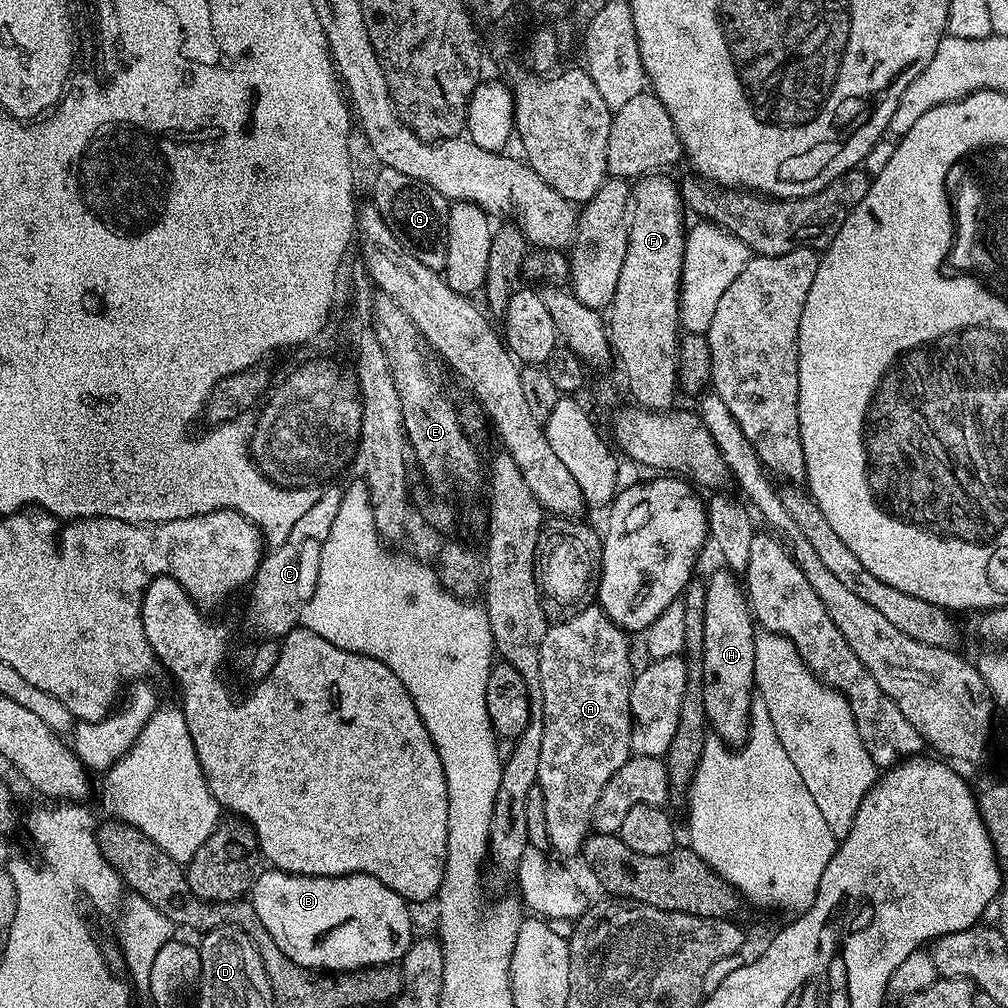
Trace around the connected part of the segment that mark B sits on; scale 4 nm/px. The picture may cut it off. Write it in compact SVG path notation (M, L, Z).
M269 867L255 877L250 885L250 899L262 926L270 933L270 938L298 966L323 970L329 974L354 972L358 968L371 968L374 964L395 964L403 961L408 947L412 945L412 916L408 913L409 901L390 890L378 878L365 872L355 872L345 876L303 876L290 874L281 868Z

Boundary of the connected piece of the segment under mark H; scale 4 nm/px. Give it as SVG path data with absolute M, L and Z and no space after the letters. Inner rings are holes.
M727 570L707 577L705 586L705 654L702 665L704 676L704 713L708 719L707 727L729 746L739 746L748 737L750 722L750 702L754 695L754 654L756 653L757 625L754 623L752 609L748 606L746 589L733 573Z

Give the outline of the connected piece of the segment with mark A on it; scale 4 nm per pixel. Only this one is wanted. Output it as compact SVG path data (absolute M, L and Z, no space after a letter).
M590 606L582 610L574 618L563 622L556 622L549 627L548 633L542 638L540 651L540 689L542 690L542 710L544 711L544 729L542 730L542 758L538 758L538 786L542 790L542 798L546 806L546 834L551 851L560 856L572 856L584 847L584 840L590 835L592 828L592 811L602 794L606 790L606 782L618 774L618 770L633 755L632 751L632 711L630 710L630 690L634 679L632 656L628 653L629 633L619 628L613 620L602 618L599 607Z

